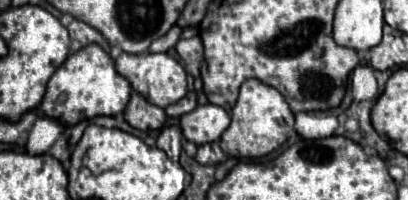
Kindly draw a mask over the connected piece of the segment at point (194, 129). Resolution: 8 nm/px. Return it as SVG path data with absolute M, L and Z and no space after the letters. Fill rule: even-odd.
M204 104L196 110L182 114L180 118L180 130L188 142L194 142L196 146L216 142L222 132L228 128L230 116L222 106L216 104Z

